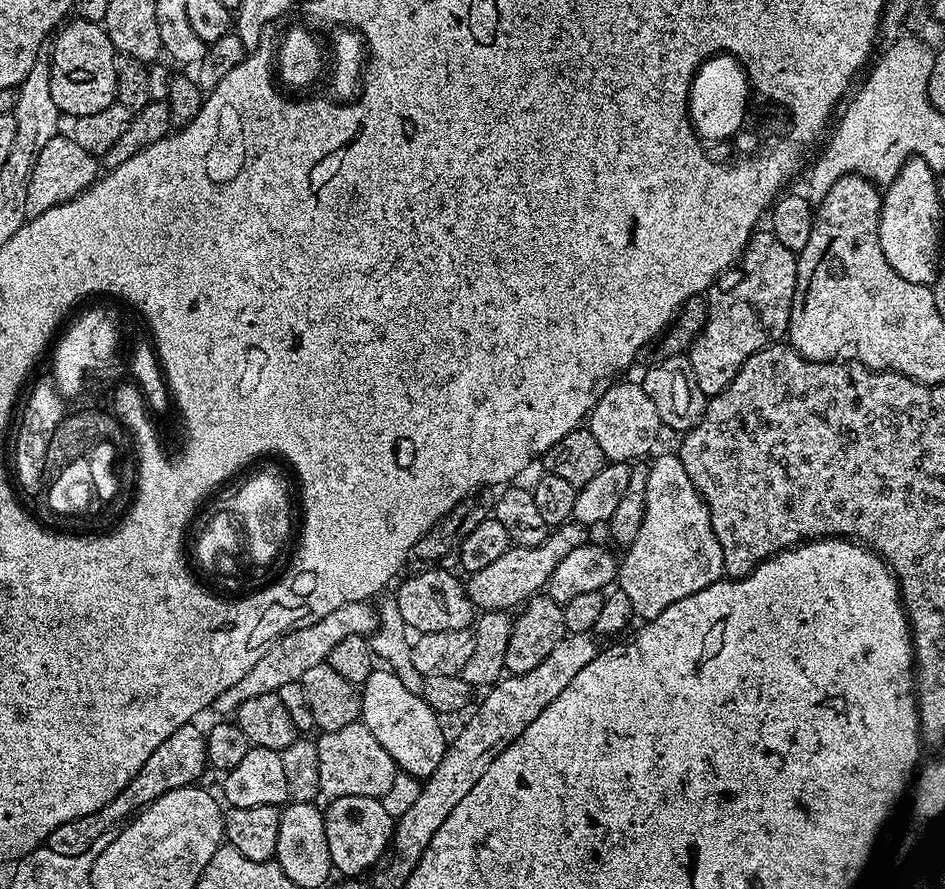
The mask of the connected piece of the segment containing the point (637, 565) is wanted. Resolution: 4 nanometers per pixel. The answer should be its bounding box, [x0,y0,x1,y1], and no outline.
[618,452,722,613]

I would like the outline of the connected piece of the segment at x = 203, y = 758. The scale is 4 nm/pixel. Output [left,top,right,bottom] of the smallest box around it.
[46,723,208,855]

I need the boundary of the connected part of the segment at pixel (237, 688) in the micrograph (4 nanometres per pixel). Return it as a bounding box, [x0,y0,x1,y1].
[214,599,378,714]

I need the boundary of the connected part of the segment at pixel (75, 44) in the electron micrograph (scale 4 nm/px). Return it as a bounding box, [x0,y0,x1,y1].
[48,18,118,116]

